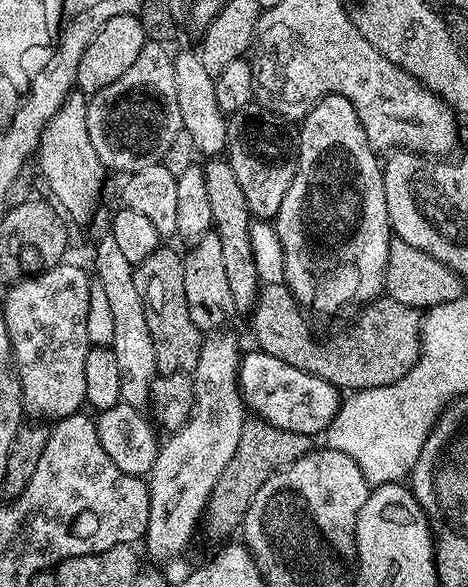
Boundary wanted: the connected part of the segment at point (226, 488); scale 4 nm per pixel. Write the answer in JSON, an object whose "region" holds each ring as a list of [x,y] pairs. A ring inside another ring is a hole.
{"region":[[[257,417],[247,418],[244,429],[240,433],[240,445],[236,445],[236,453],[232,453],[232,461],[228,461],[228,469],[220,473],[220,481],[216,481],[210,499],[206,503],[204,525],[206,523],[207,537],[229,540],[231,538],[229,535],[233,531],[235,534],[241,528],[260,485],[264,485],[268,477],[283,471],[285,467],[304,457],[311,447],[311,440],[307,436],[273,427],[271,423],[266,423]]]}

